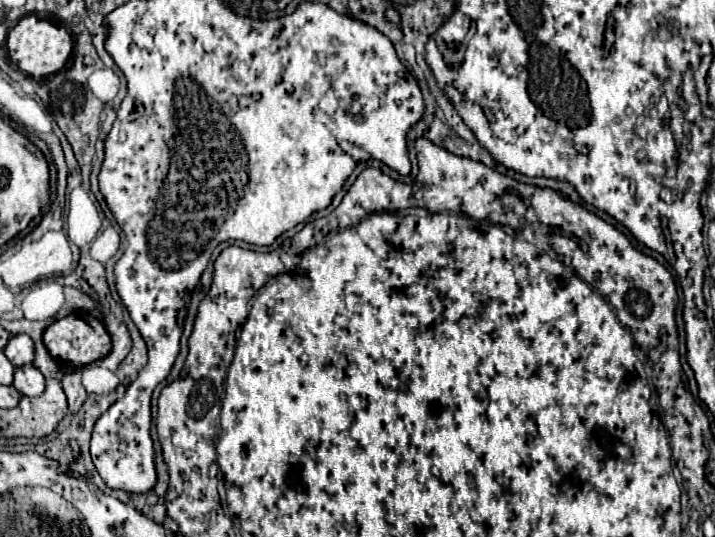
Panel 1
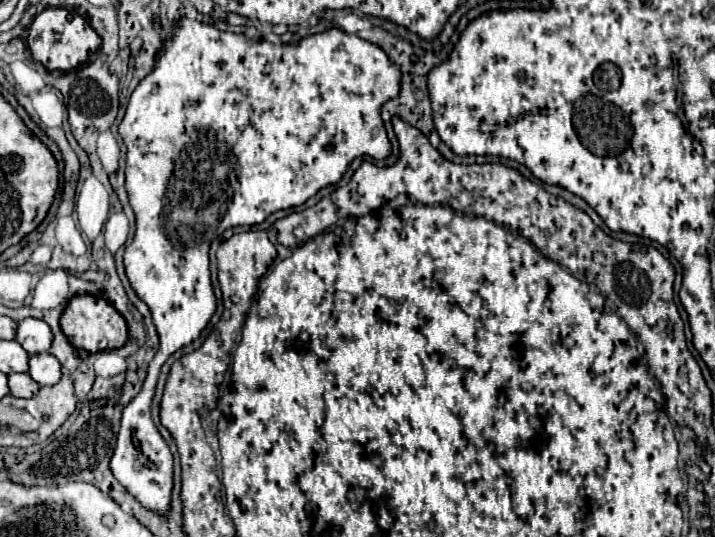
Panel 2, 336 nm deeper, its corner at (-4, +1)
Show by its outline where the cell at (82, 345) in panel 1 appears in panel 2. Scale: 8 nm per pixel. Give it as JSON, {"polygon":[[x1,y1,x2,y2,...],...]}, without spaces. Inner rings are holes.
{"polygon":[[82,294,82,296,74,296,68,306,62,312,60,318,60,328,64,332,64,336,70,340,70,344,76,350,84,350,88,354,96,354,96,352,104,352,104,350,114,350,114,348,122,348,128,340,128,328,124,318,116,312,116,308,112,304,108,304,104,298,98,296,90,296,90,294]]}

